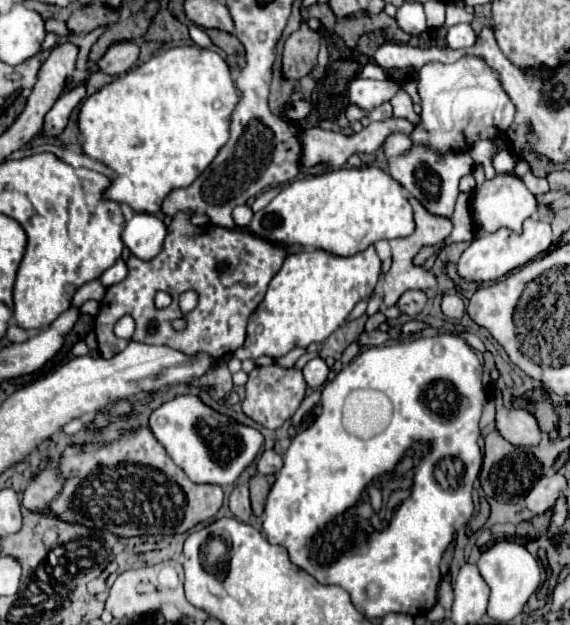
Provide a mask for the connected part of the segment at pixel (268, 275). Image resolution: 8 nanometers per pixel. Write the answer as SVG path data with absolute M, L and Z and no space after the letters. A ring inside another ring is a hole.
M178 211L168 225L162 253L152 261L126 261L126 279L106 289L100 301L100 313L96 315L100 355L110 359L128 345L126 339L114 335L114 325L122 315L134 317L136 333L132 339L140 343L168 345L184 353L204 351L216 359L236 351L246 339L248 317L264 299L270 279L280 271L286 255L298 253L300 249L300 245L274 245L246 229L224 229L216 225L206 225L202 229L192 225L192 213ZM188 289L196 291L200 301L194 311L184 315L178 309L178 295ZM158 291L172 295L170 307L154 307L154 295ZM172 319L186 319L186 327L176 331L170 325Z

